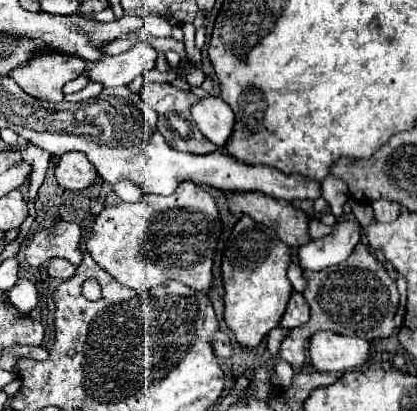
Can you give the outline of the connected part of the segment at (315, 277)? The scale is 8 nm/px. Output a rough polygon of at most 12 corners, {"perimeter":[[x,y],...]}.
{"perimeter":[[359,243],[345,263],[303,271],[311,319],[281,357],[305,363],[319,329],[389,337],[399,305],[383,263]]}

